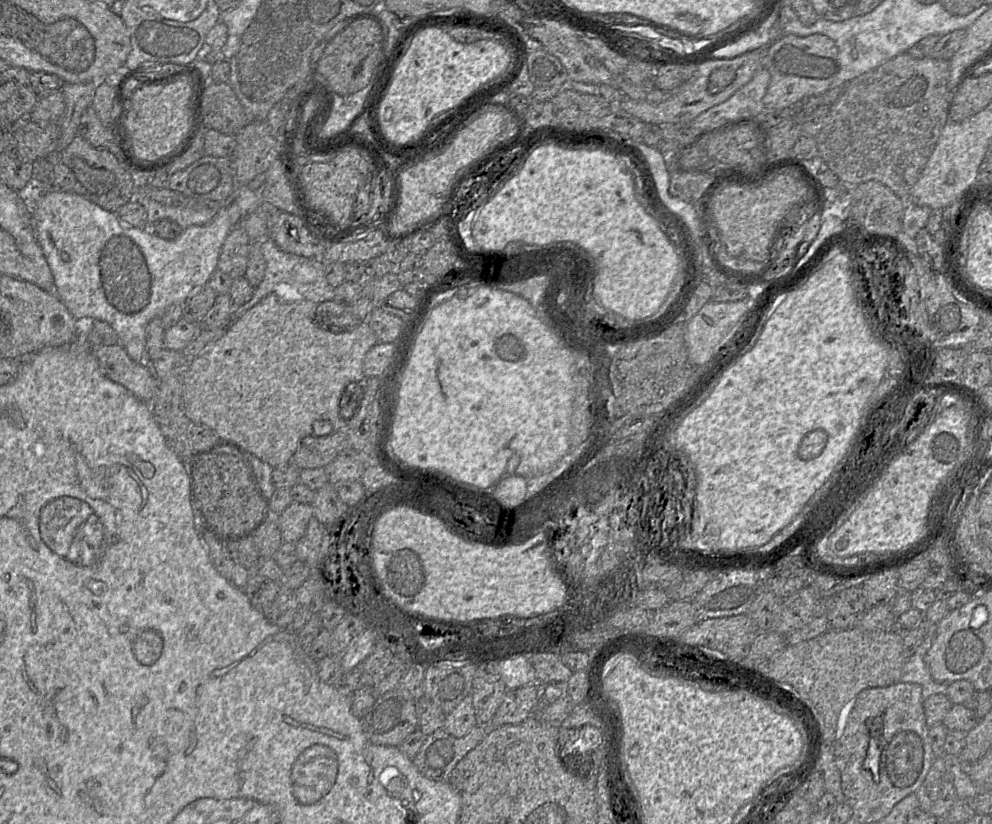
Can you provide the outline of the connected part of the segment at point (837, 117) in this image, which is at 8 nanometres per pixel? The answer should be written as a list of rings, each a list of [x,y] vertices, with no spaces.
[[[906,52],[844,85],[840,97],[830,106],[827,123],[815,136],[819,155],[837,176],[840,185],[855,187],[867,181],[878,181],[901,200],[910,202],[910,190],[947,121],[950,105],[949,75],[949,60],[930,56],[918,59]]]

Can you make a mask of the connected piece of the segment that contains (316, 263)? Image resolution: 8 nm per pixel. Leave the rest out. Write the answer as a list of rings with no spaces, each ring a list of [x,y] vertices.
[[[269,238],[253,242],[260,243],[260,248],[266,260],[265,275],[261,283],[255,287],[252,298],[245,304],[235,307],[235,310],[232,312],[232,322],[234,319],[238,319],[245,314],[270,293],[275,293],[280,299],[286,302],[310,300],[318,304],[334,300],[335,288],[326,279],[326,263],[321,258],[308,258],[285,252]]]

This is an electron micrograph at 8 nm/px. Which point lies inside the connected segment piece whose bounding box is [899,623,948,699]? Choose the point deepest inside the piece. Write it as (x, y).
(915, 670)

